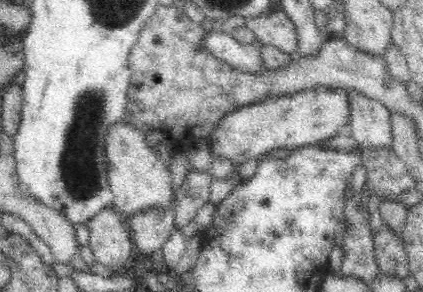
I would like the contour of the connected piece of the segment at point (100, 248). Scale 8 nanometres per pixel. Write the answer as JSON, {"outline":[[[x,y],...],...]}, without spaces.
{"outline":[[[112,207],[102,208],[86,226],[89,230],[88,247],[92,249],[94,260],[108,270],[121,270],[132,250],[126,218]]]}

